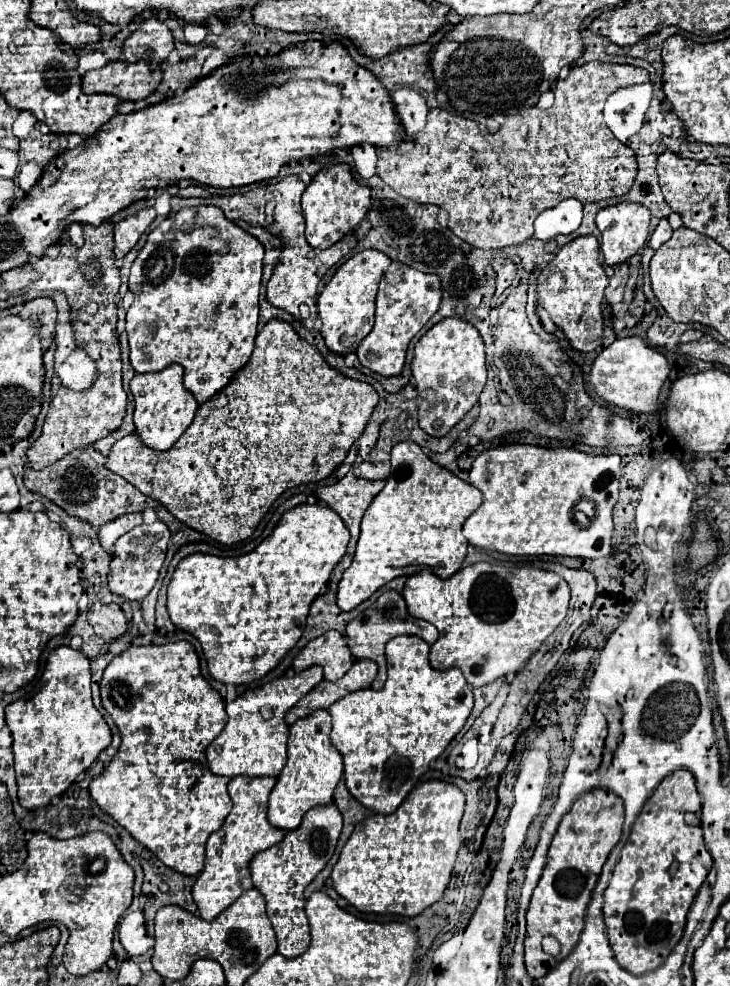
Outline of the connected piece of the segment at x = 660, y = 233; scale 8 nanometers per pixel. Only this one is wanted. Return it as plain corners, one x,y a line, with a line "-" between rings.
662,218
660,224
656,226
656,230
654,230
652,236
650,236
650,248
652,248
652,250
658,250
670,236
672,236
672,228
670,228
668,220

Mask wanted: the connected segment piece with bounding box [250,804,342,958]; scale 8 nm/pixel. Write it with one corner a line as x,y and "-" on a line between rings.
334,804
318,806
308,810
302,818
302,824
296,830
286,832
280,844
258,852
250,862
252,882
266,898
266,912
276,930
278,954
284,958
296,958
306,952
310,944
308,918
304,914
304,888
316,878
316,874
332,858
338,836
342,830
342,814

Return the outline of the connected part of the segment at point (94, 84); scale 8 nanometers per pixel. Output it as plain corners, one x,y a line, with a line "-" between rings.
146,52
146,56
134,64
116,60
108,62
100,70
86,72
82,78
82,90
88,94
114,94
120,100
142,100
150,96
162,80
162,68
156,66
152,70
148,56
150,52

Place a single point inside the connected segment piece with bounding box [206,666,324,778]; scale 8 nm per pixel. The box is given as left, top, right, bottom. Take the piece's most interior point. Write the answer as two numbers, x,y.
253,743

